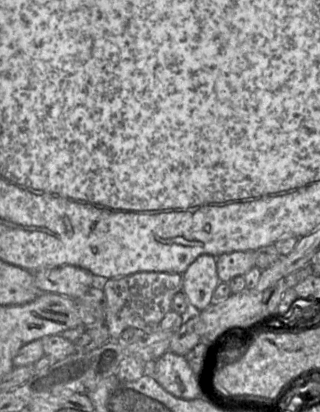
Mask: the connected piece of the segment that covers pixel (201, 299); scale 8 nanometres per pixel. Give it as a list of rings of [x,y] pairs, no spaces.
[[[209,254],[200,255],[182,274],[182,291],[194,311],[204,310],[213,302],[213,293],[220,283],[216,260]]]

